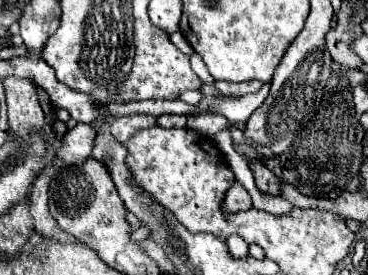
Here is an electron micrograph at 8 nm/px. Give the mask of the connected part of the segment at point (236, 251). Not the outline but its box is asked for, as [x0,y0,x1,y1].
[227,235,247,259]

